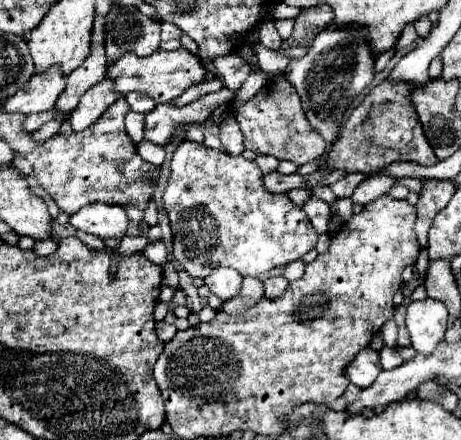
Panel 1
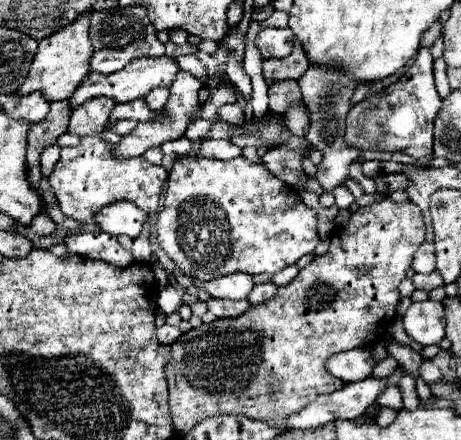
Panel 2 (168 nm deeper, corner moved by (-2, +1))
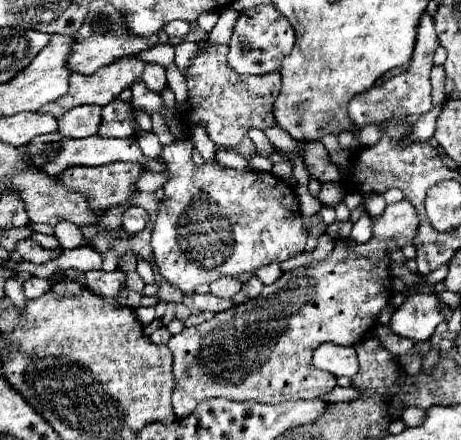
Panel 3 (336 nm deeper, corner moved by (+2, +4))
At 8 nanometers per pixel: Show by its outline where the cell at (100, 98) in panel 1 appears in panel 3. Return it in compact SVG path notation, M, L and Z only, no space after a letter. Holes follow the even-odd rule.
M76 106L58 118L58 132L68 138L96 136L100 128L102 106Z

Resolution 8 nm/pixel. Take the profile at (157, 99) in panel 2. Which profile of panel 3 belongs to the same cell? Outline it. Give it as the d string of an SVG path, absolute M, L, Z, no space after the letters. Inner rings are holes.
M148 64L144 68L144 74L142 74L142 80L146 82L146 86L154 92L160 92L164 86L166 86L166 72L164 72L164 66L160 64Z

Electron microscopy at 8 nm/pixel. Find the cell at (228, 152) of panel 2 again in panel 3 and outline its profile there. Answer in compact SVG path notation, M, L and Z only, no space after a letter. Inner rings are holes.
M256 154L254 158L248 158L250 160L250 164L252 164L252 168L254 170L258 170L258 172L272 172L272 162L268 160L268 158L264 158L264 156L260 156L260 154Z

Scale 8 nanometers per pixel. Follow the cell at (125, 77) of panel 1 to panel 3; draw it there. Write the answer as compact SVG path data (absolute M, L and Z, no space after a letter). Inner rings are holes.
M128 56L128 58L120 58L120 60L112 62L112 66L104 66L104 70L96 70L96 74L92 74L92 76L72 74L72 76L70 76L70 88L68 88L68 92L66 92L62 98L44 104L38 112L42 112L42 114L52 114L54 118L60 118L66 110L76 108L76 106L84 106L84 104L98 104L98 106L104 106L104 104L112 102L112 98L116 98L124 88L132 86L132 82L142 76L144 66L146 66L146 62L142 62L142 60L134 58L134 56Z

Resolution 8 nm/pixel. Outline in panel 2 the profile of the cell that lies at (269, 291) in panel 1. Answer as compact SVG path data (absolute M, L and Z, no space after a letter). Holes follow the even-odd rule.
M274 283L254 285L254 289L252 289L252 293L250 293L250 301L252 301L252 305L254 305L254 303L262 303L262 301L266 301L266 299L272 299L272 297L276 295L276 291L278 291L278 287L276 287Z

